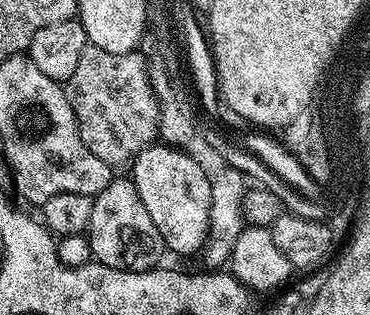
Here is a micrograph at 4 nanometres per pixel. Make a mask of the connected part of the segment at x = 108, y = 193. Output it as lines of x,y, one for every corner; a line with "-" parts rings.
114,178
109,185
93,197
91,222
87,229
93,260
109,267
127,271
147,271
162,263
161,255
166,255
164,238
159,234
147,206
139,198
132,179

